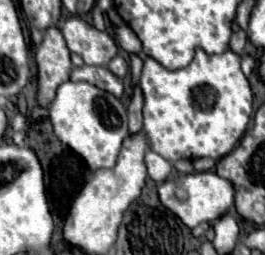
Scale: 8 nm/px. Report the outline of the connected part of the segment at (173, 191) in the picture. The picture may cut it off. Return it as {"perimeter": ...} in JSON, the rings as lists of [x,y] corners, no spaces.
{"perimeter":[[[194,172],[194,174],[182,174],[174,180],[162,182],[158,186],[158,198],[188,228],[196,228],[202,222],[214,222],[234,204],[234,186],[232,182],[220,178],[214,172]]]}

